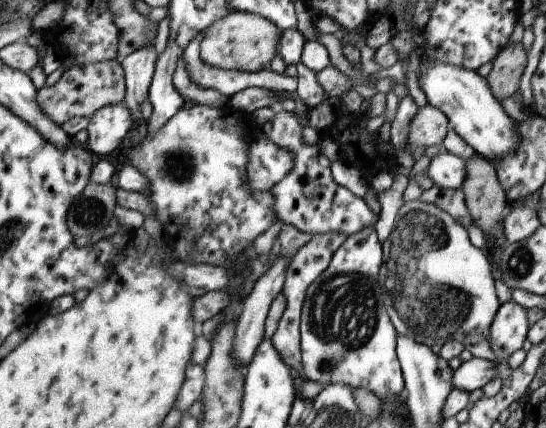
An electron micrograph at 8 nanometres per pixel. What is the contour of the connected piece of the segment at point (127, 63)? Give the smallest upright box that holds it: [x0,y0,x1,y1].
[119,41,156,122]

